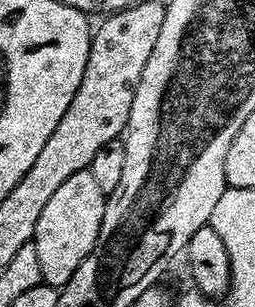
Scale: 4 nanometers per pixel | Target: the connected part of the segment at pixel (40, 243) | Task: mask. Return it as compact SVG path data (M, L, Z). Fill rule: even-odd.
M88 171L74 173L74 177L69 177L50 201L46 201L38 217L34 242L38 249L38 265L42 265L42 280L49 287L65 287L78 265L86 261L90 249L94 249L102 229L105 202L106 196Z

